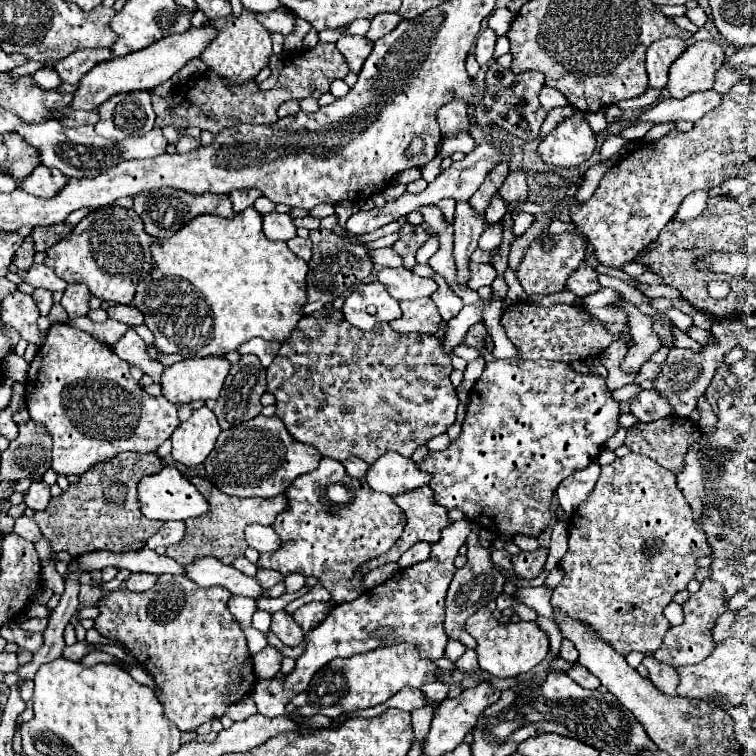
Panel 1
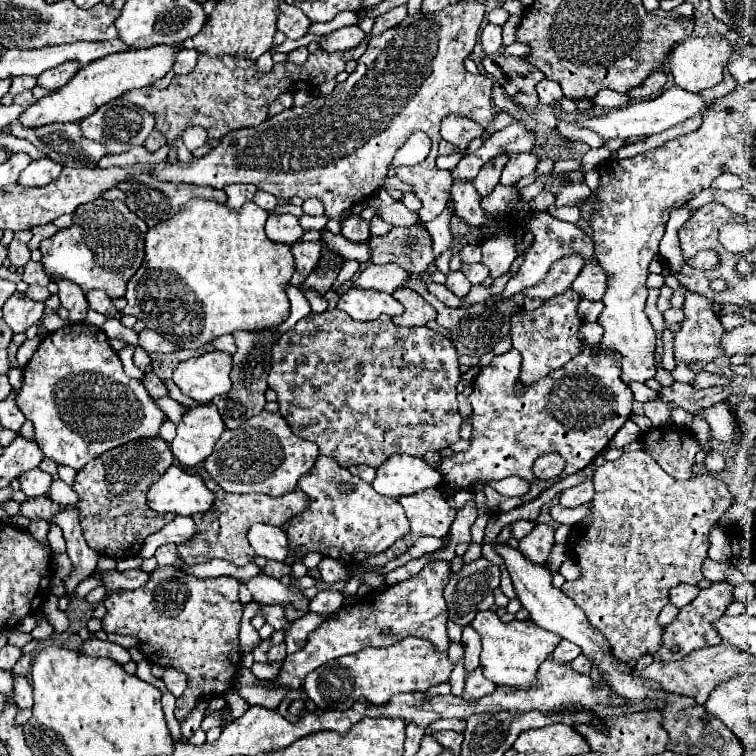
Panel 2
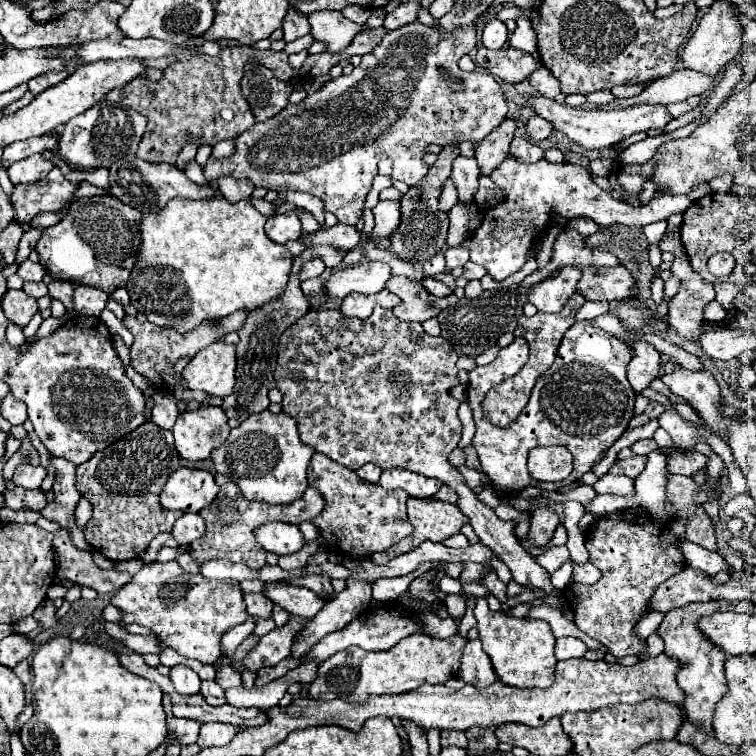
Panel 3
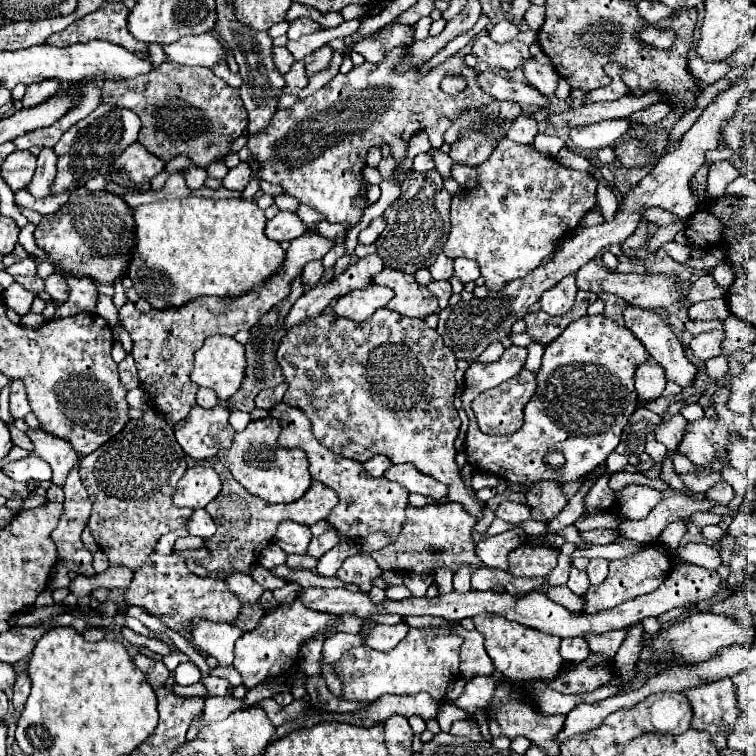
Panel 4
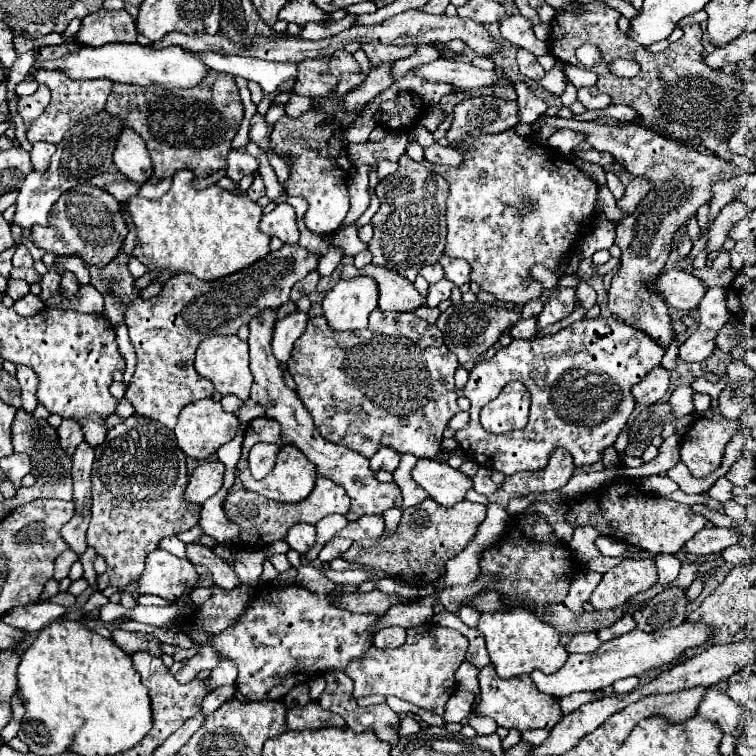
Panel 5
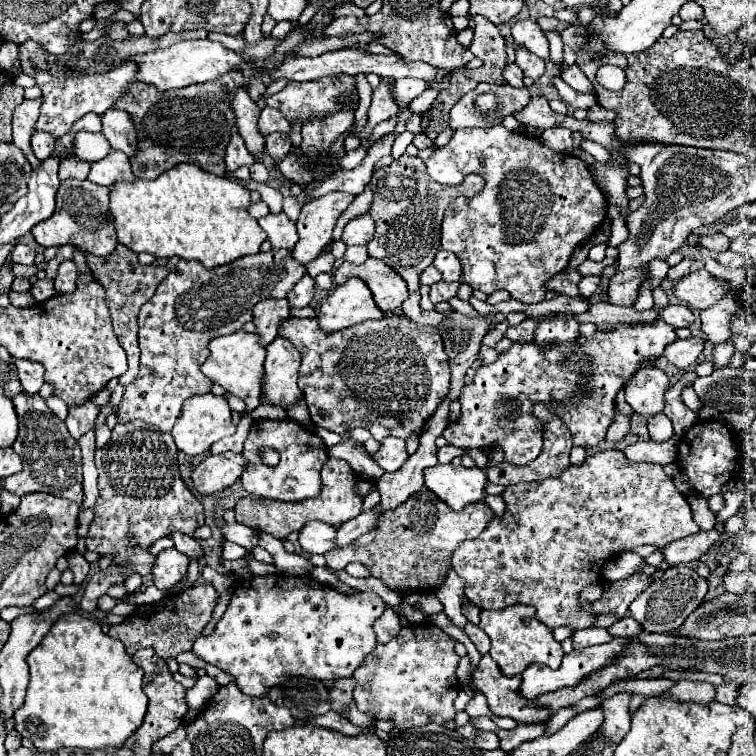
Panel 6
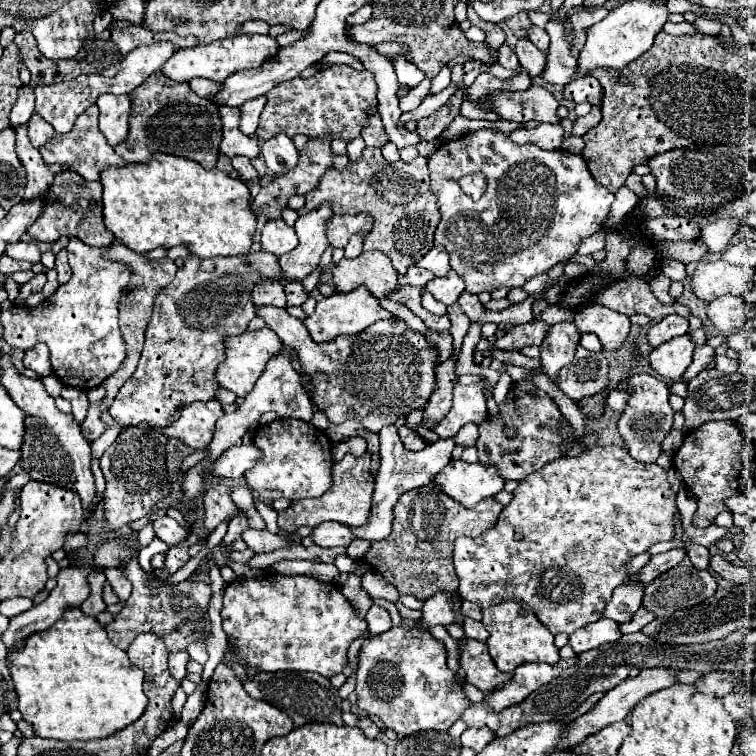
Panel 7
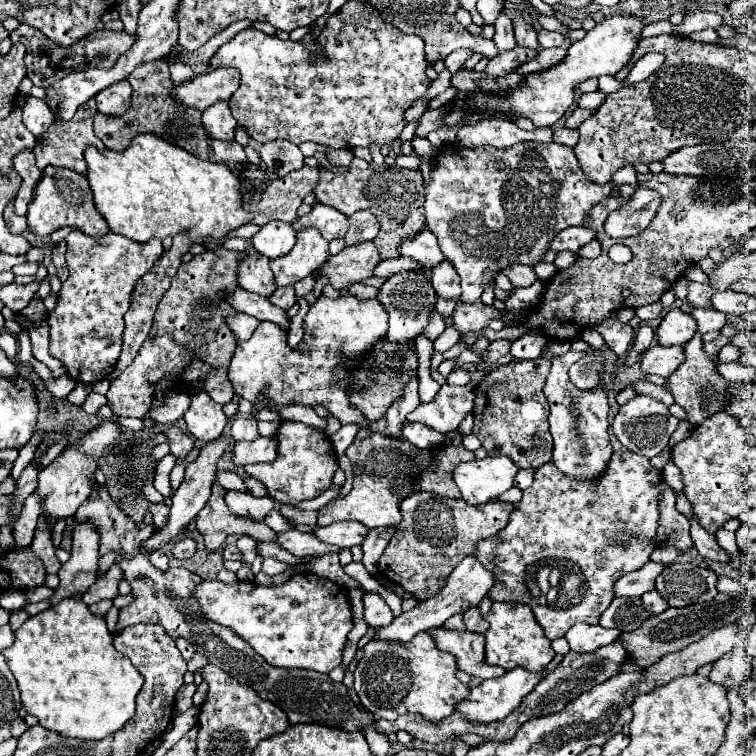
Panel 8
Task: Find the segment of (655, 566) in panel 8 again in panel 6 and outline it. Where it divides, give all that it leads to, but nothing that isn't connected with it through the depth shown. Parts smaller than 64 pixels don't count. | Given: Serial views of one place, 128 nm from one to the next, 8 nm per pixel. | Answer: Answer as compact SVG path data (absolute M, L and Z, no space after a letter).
M708 530L708 532L698 532L686 538L680 538L672 544L668 544L668 548L664 548L664 560L668 564L680 564L680 562L690 562L690 560L698 560L702 554L706 554L718 540L722 538L722 534L718 530Z

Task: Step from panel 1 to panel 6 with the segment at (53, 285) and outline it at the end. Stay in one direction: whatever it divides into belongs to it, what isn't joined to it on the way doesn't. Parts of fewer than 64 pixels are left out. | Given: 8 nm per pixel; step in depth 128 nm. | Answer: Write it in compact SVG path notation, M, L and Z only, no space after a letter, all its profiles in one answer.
M20 242L20 244L16 244L16 248L12 250L10 258L12 258L12 262L16 262L16 264L34 264L36 252L34 252L30 246L26 246L26 244Z

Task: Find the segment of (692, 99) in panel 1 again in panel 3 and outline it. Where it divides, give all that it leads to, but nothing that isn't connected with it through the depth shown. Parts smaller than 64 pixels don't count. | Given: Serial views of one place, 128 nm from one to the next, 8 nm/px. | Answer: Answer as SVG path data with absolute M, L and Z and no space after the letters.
M530 98L528 100L532 106L536 102L536 112L546 118L548 122L554 124L556 130L564 132L570 140L582 144L584 148L606 148L606 146L614 146L618 144L620 140L632 136L632 134L638 134L638 132L646 132L646 130L652 130L652 128L658 128L662 130L670 120L670 112L666 110L664 104L636 104L636 106L628 106L628 108L622 108L622 110L584 110L584 108L568 108L564 104L556 104L554 100L550 98Z

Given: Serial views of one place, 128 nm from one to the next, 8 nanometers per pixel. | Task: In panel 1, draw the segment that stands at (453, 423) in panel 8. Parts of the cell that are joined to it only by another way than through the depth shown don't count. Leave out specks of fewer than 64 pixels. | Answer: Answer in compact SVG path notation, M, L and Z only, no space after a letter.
M512 358L512 360L492 360L486 364L482 376L478 378L478 382L474 384L474 388L470 390L470 404L466 408L466 418L464 418L464 424L462 424L462 432L460 436L450 442L448 450L442 450L442 452L434 452L430 450L428 456L424 456L422 462L418 462L418 468L422 472L428 472L432 474L432 480L430 480L430 488L434 492L432 500L448 510L452 508L458 508L464 518L468 518L470 522L494 532L496 536L502 536L502 538L514 538L516 534L522 534L522 536L530 536L530 538L538 538L544 528L550 524L552 520L552 512L550 512L550 506L552 506L552 498L554 498L554 492L558 488L558 484L568 478L572 472L580 470L580 468L586 468L590 462L596 460L596 456L600 454L600 448L602 444L616 434L618 430L618 402L612 400L612 392L608 392L606 388L606 382L596 376L596 374L588 374L588 376L582 376L578 372L574 372L568 364L560 364L560 362L548 362L548 360L522 360L522 358Z

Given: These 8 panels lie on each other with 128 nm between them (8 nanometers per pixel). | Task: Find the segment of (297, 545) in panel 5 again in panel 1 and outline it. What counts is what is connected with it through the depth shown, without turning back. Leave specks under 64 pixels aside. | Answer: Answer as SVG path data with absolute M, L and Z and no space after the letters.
M252 524L244 530L244 538L246 538L248 546L258 552L274 552L280 546L280 538L270 526Z

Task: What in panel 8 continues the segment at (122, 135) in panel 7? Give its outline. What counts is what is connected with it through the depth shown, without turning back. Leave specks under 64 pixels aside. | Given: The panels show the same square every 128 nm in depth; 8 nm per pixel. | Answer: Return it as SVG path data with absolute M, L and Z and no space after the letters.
M112 84L112 88L96 96L98 112L104 116L122 116L130 106L130 98L132 98L130 84Z

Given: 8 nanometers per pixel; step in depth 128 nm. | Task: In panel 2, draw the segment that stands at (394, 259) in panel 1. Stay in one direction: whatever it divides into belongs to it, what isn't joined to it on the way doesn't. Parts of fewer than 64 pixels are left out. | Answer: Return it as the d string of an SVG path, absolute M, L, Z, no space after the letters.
M322 230L322 240L326 240L328 244L332 244L332 248L340 248L340 252L344 252L346 260L358 260L360 264L370 262L370 248L366 244L354 244L350 240L346 240L344 236L334 236L328 230Z

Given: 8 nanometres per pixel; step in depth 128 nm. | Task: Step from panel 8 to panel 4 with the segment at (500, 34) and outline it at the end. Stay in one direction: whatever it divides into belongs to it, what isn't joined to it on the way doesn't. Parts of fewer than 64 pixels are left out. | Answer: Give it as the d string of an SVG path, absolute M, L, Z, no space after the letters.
M520 114L518 120L512 124L512 128L508 130L506 138L510 138L512 142L518 142L518 144L532 144L536 134L538 134L536 120L532 120L526 114Z

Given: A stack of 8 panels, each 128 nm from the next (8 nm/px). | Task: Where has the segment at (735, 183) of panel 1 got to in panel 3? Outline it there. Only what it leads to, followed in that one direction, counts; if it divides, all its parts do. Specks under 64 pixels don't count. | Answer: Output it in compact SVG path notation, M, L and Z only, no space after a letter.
M726 174L726 176L722 176L722 178L712 180L712 182L710 182L710 188L712 188L712 192L730 192L732 184L734 184L734 178Z

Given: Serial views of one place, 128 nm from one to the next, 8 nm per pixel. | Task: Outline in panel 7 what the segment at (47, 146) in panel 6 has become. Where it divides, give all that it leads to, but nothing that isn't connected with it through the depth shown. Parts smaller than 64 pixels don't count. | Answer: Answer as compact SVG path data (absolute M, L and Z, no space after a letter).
M32 114L30 122L28 122L28 138L30 138L32 146L40 150L52 136L54 136L54 128L46 120L40 120L40 116Z

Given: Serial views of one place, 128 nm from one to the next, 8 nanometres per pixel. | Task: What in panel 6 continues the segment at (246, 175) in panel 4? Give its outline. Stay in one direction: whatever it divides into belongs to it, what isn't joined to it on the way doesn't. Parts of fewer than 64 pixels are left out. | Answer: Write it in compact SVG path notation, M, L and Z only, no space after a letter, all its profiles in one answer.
M234 128L234 134L232 134L232 140L226 148L226 172L234 172L238 170L240 166L252 166L254 164L254 156L248 152L242 136L238 134L238 128Z

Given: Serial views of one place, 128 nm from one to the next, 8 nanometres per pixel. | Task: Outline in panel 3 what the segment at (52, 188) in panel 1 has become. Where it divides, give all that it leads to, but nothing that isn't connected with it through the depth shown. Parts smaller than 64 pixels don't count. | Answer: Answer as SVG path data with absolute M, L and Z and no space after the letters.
M42 154L30 156L28 160L20 160L8 168L8 176L12 184L34 184L40 182L50 170L54 168L54 162L46 160Z

